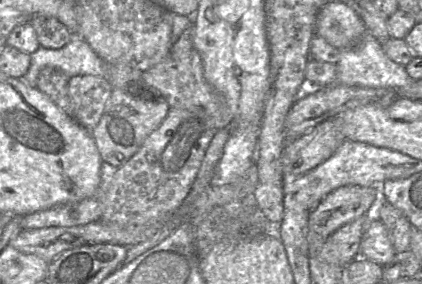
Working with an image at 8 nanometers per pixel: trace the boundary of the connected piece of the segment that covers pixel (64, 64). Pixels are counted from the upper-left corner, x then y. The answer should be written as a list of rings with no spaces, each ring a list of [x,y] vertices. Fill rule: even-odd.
[[[73,37],[69,43],[67,43],[65,46],[63,46],[62,48],[59,49],[47,49],[47,48],[42,48],[39,47],[34,53],[30,54],[30,66],[29,69],[27,71],[27,73],[24,75],[23,78],[18,78],[18,79],[23,79],[29,86],[31,87],[36,87],[36,83],[37,83],[37,79],[38,79],[38,75],[40,73],[40,71],[46,67],[50,67],[53,69],[56,69],[62,73],[64,73],[68,78],[74,77],[74,76],[79,76],[79,75],[93,75],[93,76],[98,76],[98,77],[102,77],[105,78],[106,75],[106,64],[103,60],[101,60],[97,54],[94,52],[94,50],[91,48],[91,46],[82,38],[80,37]]]

